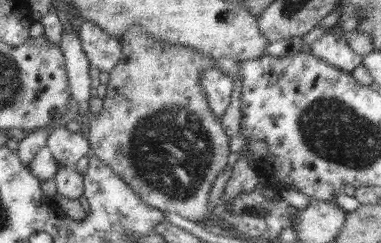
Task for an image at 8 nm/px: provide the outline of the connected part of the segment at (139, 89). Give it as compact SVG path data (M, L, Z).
M132 26L128 29L124 35L120 37L121 41L121 59L118 60L117 65L111 70L108 75L110 81L106 87L106 95L103 99L103 105L98 113L90 113L90 123L87 126L87 137L92 150L92 155L98 157L106 166L112 168L128 186L134 190L134 193L143 199L148 205L163 211L165 213L178 213L182 217L189 219L190 221L203 222L207 221L208 213L210 213L210 191L212 185L218 174L227 166L228 156L230 155L230 140L232 137L228 137L226 131L222 128L220 122L220 116L217 116L210 110L210 104L208 104L208 94L203 91L201 85L201 78L203 74L210 69L216 69L221 74L228 77L232 82L238 81L238 65L236 67L226 67L221 59L213 59L203 54L202 51L196 51L192 47L185 47L184 45L173 45L172 43L165 43L165 41L159 41L150 35L147 35L145 31L141 31L140 26Z

